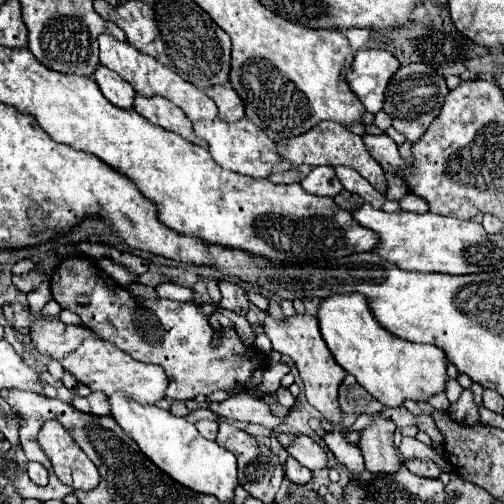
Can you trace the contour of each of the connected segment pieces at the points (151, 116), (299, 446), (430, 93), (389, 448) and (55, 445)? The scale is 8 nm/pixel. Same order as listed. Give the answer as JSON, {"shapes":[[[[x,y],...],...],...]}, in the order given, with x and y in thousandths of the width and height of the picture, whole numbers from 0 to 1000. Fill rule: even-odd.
{"shapes":[[[[268,190],[268,214],[272,226],[280,226],[288,238],[296,238],[300,246],[339,258],[347,266],[355,266],[359,274],[367,274],[379,286],[391,290],[411,290],[403,278],[395,278],[383,262],[383,246],[379,238],[367,230],[363,218],[355,218],[343,202],[335,202],[323,190],[304,190],[304,194],[288,194],[288,190]]],[[[589,865],[585,881],[569,889],[581,909],[589,909],[597,921],[605,921],[617,937],[641,933],[649,925],[649,901],[645,893],[613,865]]],[[[808,127],[808,131],[796,131],[776,155],[764,183],[760,218],[780,234],[780,250],[792,262],[800,262],[812,282],[827,282],[847,262],[855,242],[871,230],[887,183],[891,175],[883,167],[883,155],[867,147],[863,135],[847,127]]],[[[752,821],[740,825],[744,837],[728,853],[716,857],[712,889],[724,909],[724,929],[752,944],[752,940],[776,940],[792,933],[792,905],[780,885],[780,857],[788,853],[776,833],[756,829]]],[[[89,837],[77,857],[77,881],[105,917],[105,933],[125,960],[149,972],[185,972],[196,960],[196,937],[188,921],[141,873],[117,837]]]]}

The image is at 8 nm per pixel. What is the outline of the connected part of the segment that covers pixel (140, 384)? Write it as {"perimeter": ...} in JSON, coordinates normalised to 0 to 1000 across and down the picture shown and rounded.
{"perimeter":[[[73,631],[58,651],[58,667],[77,702],[113,714],[129,738],[149,746],[153,758],[177,766],[185,778],[204,778],[208,786],[248,778],[252,790],[276,802],[308,802],[327,786],[331,746],[319,726],[272,718],[228,683],[196,671],[161,643],[125,643],[117,631]]]}

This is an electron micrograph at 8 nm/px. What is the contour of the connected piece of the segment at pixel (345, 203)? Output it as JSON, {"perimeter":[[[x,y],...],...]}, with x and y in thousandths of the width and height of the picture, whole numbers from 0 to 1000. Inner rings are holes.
{"perimeter":[[[681,377],[681,381],[665,393],[665,401],[669,401],[677,413],[708,413],[708,409],[720,405],[720,393],[716,393],[716,389],[704,389],[704,385],[692,385],[688,377]]]}

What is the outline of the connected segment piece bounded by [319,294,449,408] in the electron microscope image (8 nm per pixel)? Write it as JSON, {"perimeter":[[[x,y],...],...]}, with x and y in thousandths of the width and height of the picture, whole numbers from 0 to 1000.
{"perimeter":[[[685,583],[653,587],[633,607],[633,651],[669,722],[768,810],[792,810],[804,794],[847,798],[855,786],[883,778],[887,706],[855,683],[823,683],[768,659],[740,631],[724,587]]]}

